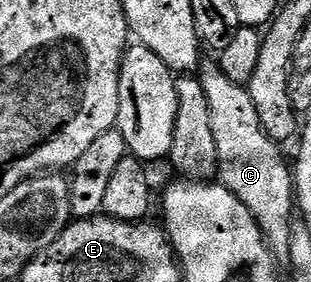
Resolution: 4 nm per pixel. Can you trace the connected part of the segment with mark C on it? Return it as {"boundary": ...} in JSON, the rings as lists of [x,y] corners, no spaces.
{"boundary":[[[206,60],[200,66],[199,76],[207,104],[211,111],[211,131],[215,135],[215,148],[219,151],[217,171],[219,184],[227,187],[247,211],[259,223],[259,231],[269,244],[274,258],[285,259],[289,256],[291,235],[295,224],[295,173],[281,154],[282,146],[267,135],[263,123],[259,123],[259,111],[251,103],[248,88],[239,83],[231,83],[223,75],[216,60]]]}

